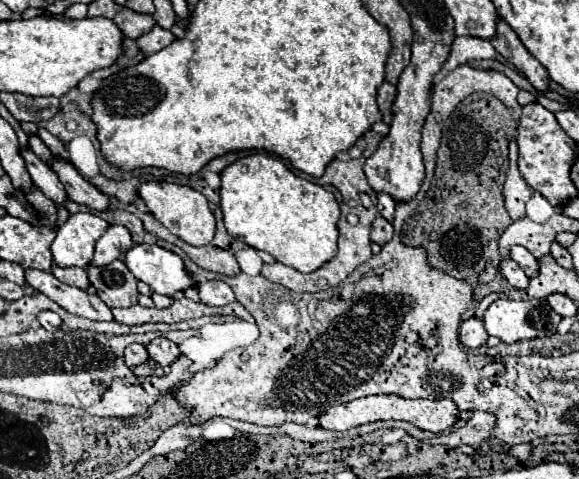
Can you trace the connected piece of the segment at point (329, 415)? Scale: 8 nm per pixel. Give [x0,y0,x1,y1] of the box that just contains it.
[320,394,458,432]

